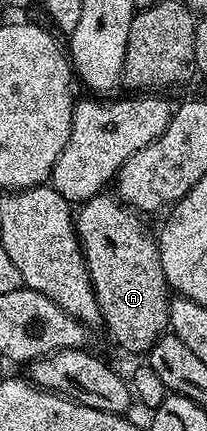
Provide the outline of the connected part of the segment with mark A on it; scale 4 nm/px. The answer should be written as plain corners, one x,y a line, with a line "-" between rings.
105,195
92,196
76,209
77,236
81,241
95,298
99,302
104,331
113,335
113,340
119,347
126,348
129,352
145,354
159,337
166,335
169,328
171,289
163,274
156,239
152,235
149,237
144,222
140,220
142,217
128,204
122,203
116,195

